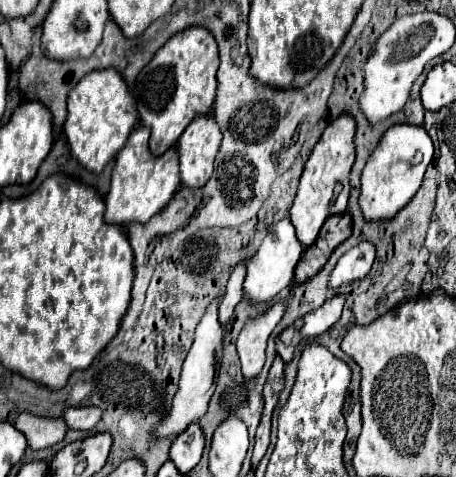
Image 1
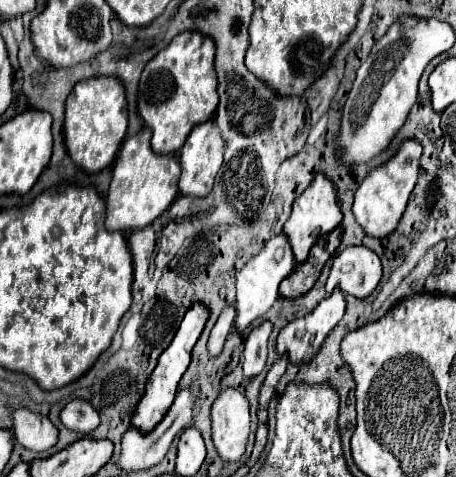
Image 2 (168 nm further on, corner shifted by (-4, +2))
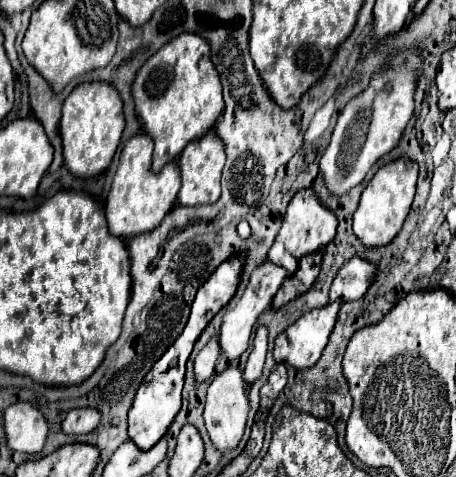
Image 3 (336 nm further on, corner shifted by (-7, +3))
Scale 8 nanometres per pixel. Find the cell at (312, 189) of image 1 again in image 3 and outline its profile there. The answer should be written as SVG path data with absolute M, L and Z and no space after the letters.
M300 190L292 202L288 204L288 210L286 210L286 216L282 220L282 228L268 252L268 260L272 264L278 264L282 268L286 268L288 274L294 274L296 272L296 264L300 262L302 256L306 254L312 254L316 250L320 250L324 244L328 244L336 234L336 216L334 212L326 210L318 198L314 196L312 190Z

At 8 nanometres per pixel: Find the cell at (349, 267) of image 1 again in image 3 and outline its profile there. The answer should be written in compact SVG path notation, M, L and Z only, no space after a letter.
M352 258L344 264L344 268L338 272L336 280L330 288L330 302L354 302L360 300L368 286L372 284L376 276L376 266L370 262L364 262L362 258Z

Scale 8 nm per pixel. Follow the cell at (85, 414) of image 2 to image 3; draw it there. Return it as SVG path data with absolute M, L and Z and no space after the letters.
M76 408L66 414L62 420L62 432L76 436L76 434L90 434L96 430L100 422L100 412L96 408Z

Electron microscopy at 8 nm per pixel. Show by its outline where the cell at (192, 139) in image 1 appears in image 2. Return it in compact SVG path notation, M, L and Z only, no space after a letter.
M215 121L199 123L191 129L181 147L179 191L191 197L205 197L223 163L223 137Z

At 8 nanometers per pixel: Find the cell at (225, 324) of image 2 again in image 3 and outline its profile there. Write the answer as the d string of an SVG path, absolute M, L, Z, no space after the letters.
M216 336L200 350L200 354L194 360L194 378L196 384L206 382L214 374L214 364L220 356L220 348L216 348Z

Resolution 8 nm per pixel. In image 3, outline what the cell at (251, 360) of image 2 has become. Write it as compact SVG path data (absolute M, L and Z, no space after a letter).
M258 326L256 336L254 336L252 352L250 352L246 368L244 368L244 382L246 384L252 384L254 380L260 378L266 352L268 352L268 330L266 330L266 326Z

